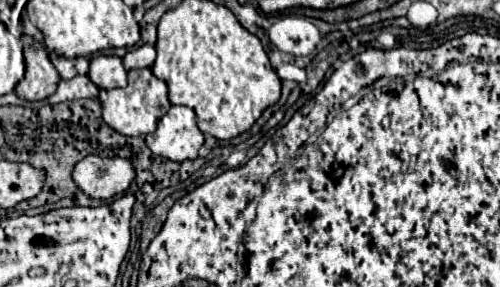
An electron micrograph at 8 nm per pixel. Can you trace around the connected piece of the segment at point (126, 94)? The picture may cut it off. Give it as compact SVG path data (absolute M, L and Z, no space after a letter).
M132 69L128 71L128 85L124 89L106 91L102 103L102 117L108 127L122 135L148 135L156 131L158 119L170 109L168 87L162 79L154 77L150 69Z

